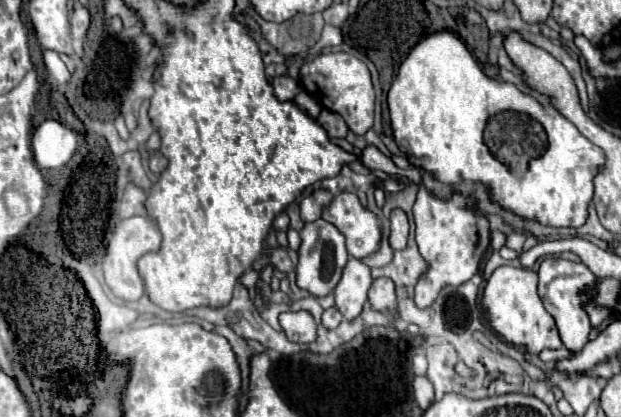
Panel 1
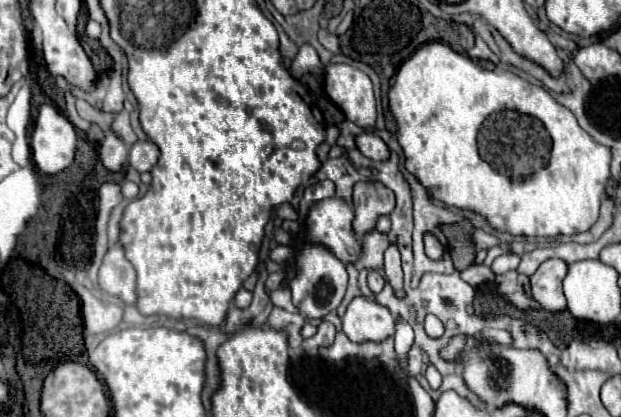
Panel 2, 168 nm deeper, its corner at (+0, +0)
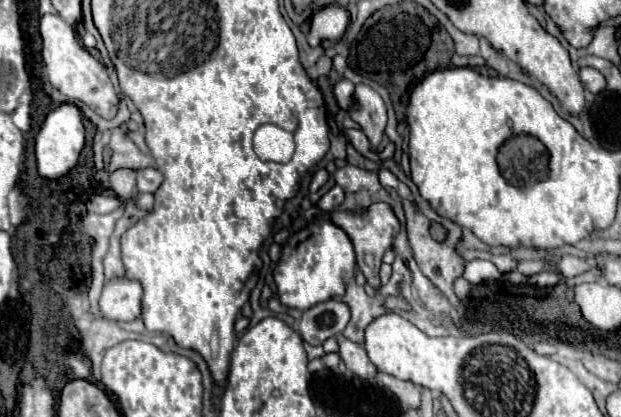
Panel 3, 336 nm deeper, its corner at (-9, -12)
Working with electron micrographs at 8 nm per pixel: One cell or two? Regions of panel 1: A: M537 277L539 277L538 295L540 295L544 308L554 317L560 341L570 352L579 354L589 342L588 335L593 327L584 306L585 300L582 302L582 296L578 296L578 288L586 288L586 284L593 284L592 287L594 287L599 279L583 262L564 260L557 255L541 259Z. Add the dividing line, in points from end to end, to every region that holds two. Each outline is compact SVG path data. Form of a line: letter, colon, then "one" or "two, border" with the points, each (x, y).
A: one

